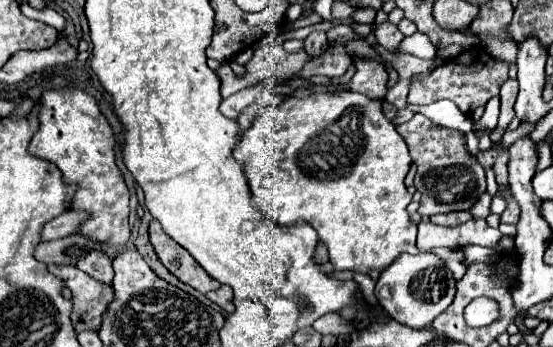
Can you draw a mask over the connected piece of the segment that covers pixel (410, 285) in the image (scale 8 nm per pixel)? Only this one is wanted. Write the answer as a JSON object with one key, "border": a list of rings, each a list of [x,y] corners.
{"border":[[[402,254],[394,264],[390,264],[376,282],[376,298],[380,306],[400,324],[410,328],[420,328],[430,324],[440,312],[444,312],[454,298],[454,278],[444,262],[430,254]]]}

